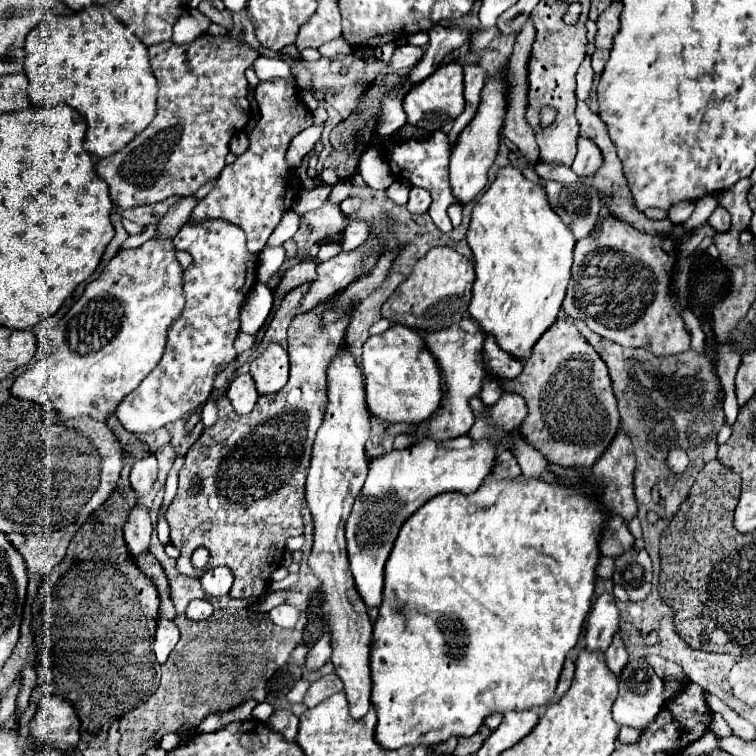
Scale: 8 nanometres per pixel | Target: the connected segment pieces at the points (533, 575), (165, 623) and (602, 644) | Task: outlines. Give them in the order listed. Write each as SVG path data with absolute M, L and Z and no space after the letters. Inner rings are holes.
M520 476L516 480L486 480L474 494L444 492L426 502L404 526L396 538L396 546L386 562L384 570L384 600L380 604L378 618L372 630L370 642L370 672L372 672L372 694L370 702L376 710L378 722L374 730L376 742L384 750L396 750L402 746L436 746L446 742L450 736L470 738L478 732L482 722L494 712L508 710L530 710L552 702L558 676L566 654L576 646L580 638L582 624L588 616L592 594L594 594L594 566L600 558L598 538L608 514L602 510L600 502L584 494L582 484L548 484L538 478Z
M160 620L158 622L158 632L153 642L153 650L156 652L158 664L164 664L170 650L178 644L180 640L180 630L172 620Z
M602 594L592 610L592 616L588 618L588 630L586 630L586 648L590 652L604 652L616 630L618 630L618 608L614 604L614 598L610 594Z

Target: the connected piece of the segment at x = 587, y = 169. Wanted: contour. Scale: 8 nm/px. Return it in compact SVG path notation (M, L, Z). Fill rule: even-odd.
M578 138L578 154L574 158L572 170L578 176L594 174L600 168L600 150L594 142L588 142L588 138Z

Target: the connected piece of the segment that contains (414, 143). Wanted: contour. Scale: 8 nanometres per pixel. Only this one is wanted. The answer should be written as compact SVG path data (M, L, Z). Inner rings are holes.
M438 130L426 140L408 140L408 142L400 142L400 144L392 144L388 138L382 138L382 146L388 152L388 164L390 164L392 176L396 180L410 180L412 186L426 188L432 196L432 206L430 206L428 214L432 216L434 224L442 232L450 232L452 224L450 224L446 210L456 198L454 198L450 182L448 182L448 162L450 162L450 152L452 152L452 144L450 144L448 134Z

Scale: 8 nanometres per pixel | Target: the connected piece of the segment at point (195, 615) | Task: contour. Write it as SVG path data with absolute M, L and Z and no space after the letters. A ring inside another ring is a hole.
M200 598L200 600L192 600L186 608L186 618L192 618L192 620L204 620L208 618L210 614L214 612L212 604L208 602L208 598Z

